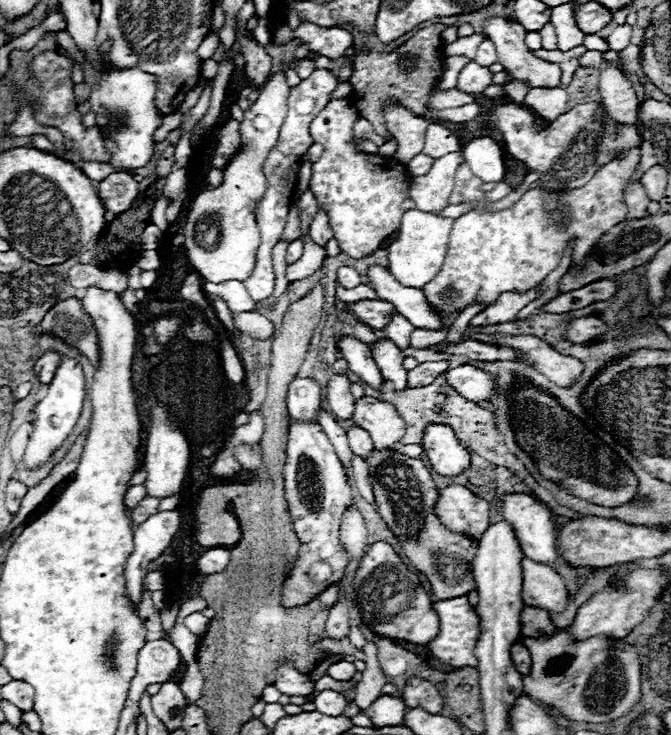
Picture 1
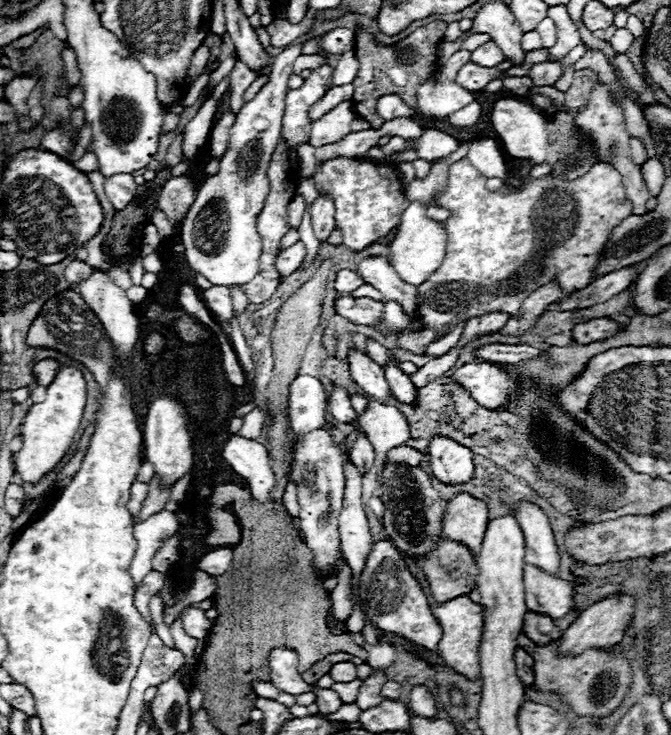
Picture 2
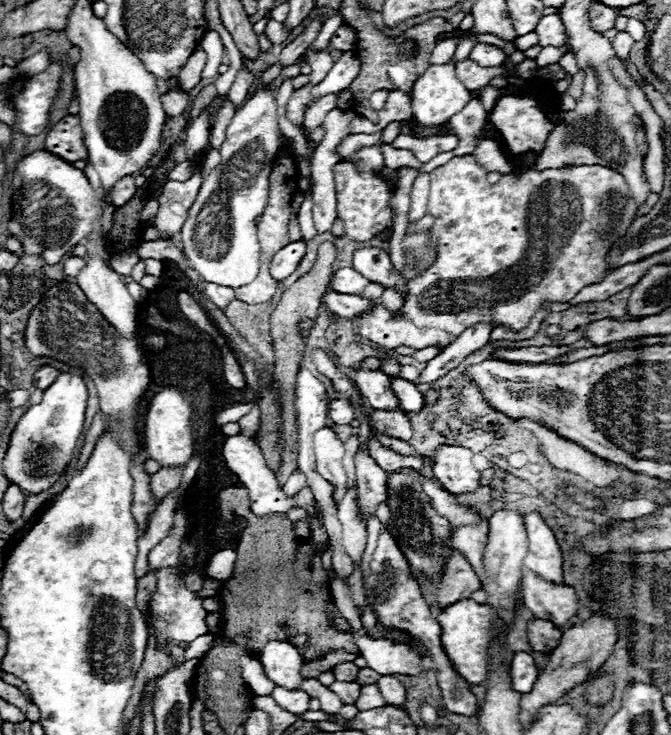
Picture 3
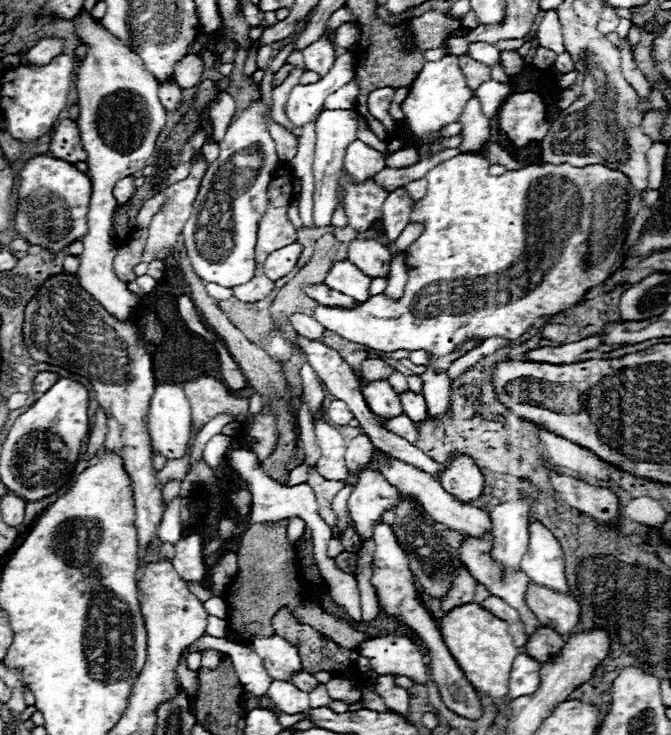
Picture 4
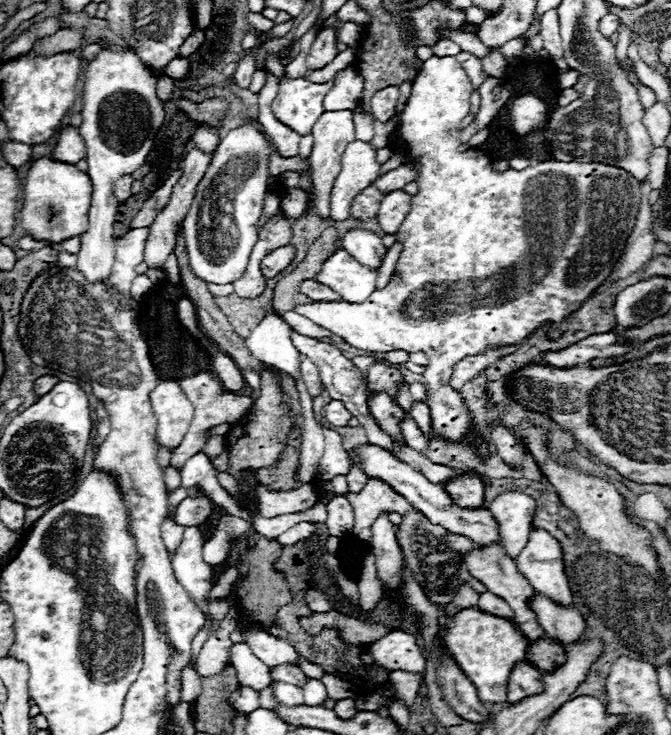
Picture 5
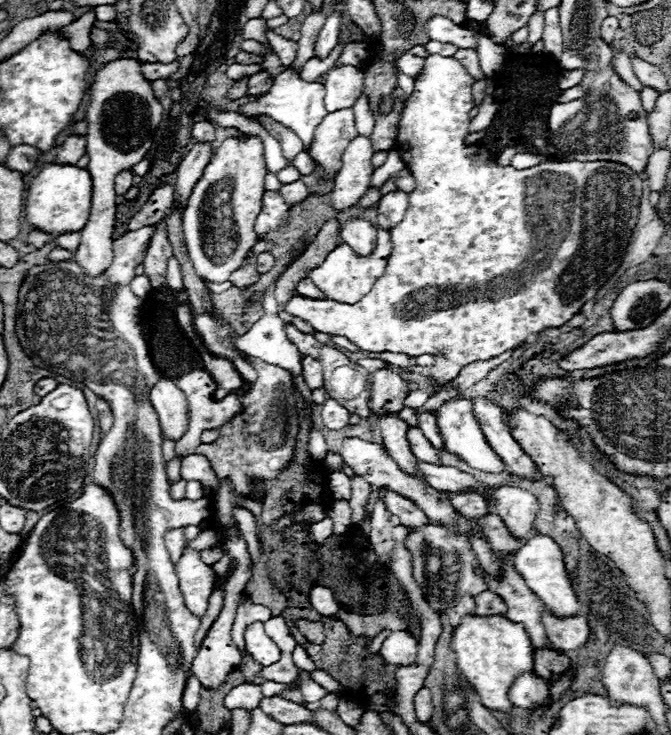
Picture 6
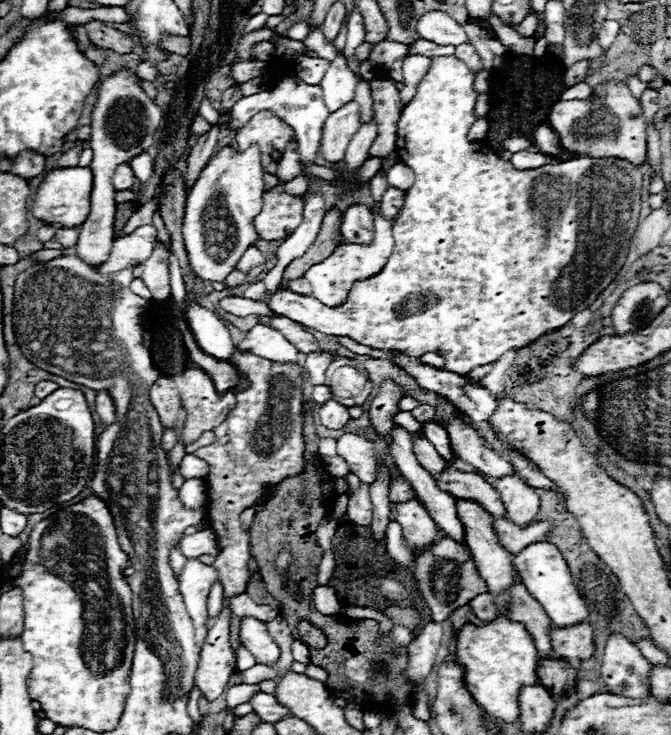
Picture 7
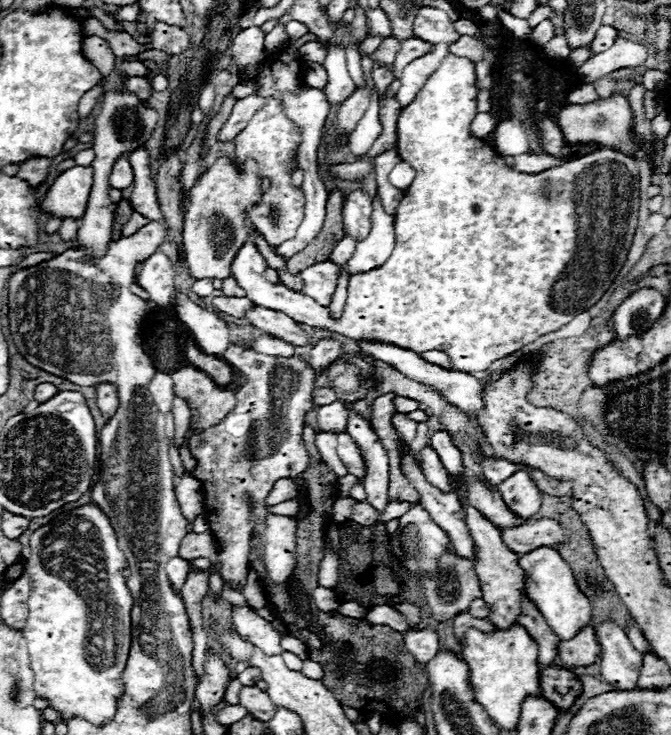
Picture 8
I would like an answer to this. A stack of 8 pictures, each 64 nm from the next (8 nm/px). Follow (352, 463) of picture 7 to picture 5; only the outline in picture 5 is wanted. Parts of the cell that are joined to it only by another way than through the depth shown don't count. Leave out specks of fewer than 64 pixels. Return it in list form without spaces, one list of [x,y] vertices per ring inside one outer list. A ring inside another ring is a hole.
[[[364,444],[358,450],[358,458],[354,458],[354,462],[362,464],[362,470],[368,478],[378,478],[386,484],[390,484],[394,488],[394,492],[400,492],[418,512],[422,512],[432,524],[440,524],[446,530],[454,532],[454,534],[462,534],[468,536],[472,542],[488,546],[488,544],[500,544],[500,530],[498,530],[498,522],[494,520],[492,512],[482,508],[482,510],[468,510],[468,508],[458,508],[450,494],[444,490],[444,486],[440,484],[432,484],[430,480],[426,480],[426,476],[420,476],[420,472],[416,472],[414,468],[410,468],[408,464],[400,462],[392,452],[388,452],[382,446],[376,444]]]

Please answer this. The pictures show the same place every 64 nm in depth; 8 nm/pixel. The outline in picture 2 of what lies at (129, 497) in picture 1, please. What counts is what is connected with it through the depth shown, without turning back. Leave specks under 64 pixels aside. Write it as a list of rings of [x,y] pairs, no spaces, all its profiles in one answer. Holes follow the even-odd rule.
[[[134,482],[130,488],[130,502],[128,502],[128,510],[132,516],[138,516],[138,512],[142,510],[142,504],[148,496],[148,484],[144,482]]]

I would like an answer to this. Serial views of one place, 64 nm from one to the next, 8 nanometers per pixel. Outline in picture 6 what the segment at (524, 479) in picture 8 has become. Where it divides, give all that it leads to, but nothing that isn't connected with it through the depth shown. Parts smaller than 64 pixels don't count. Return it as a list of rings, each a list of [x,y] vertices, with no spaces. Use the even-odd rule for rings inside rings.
[[[500,486],[496,490],[494,512],[512,528],[512,534],[524,536],[532,530],[538,512],[538,498],[518,486]]]

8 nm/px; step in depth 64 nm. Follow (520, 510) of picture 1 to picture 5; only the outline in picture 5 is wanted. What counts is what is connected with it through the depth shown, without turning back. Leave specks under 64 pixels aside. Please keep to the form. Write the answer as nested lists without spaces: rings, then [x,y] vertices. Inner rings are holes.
[[[534,528],[530,532],[530,538],[526,542],[526,546],[522,548],[520,556],[516,558],[516,566],[520,570],[520,574],[528,580],[528,584],[542,596],[550,598],[552,602],[556,602],[558,606],[574,606],[574,596],[572,596],[572,590],[568,586],[568,578],[566,578],[566,572],[564,572],[564,562],[562,562],[562,548],[560,548],[560,542],[550,536],[546,530],[538,530]]]

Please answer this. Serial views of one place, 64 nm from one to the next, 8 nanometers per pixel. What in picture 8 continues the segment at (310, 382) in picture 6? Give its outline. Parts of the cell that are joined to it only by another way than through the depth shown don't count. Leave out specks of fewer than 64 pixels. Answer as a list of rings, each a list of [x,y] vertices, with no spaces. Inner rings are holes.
[[[322,338],[314,344],[312,352],[310,352],[310,358],[308,362],[314,366],[314,368],[326,368],[332,360],[336,360],[338,356],[342,354],[342,342],[336,340],[336,338]]]

